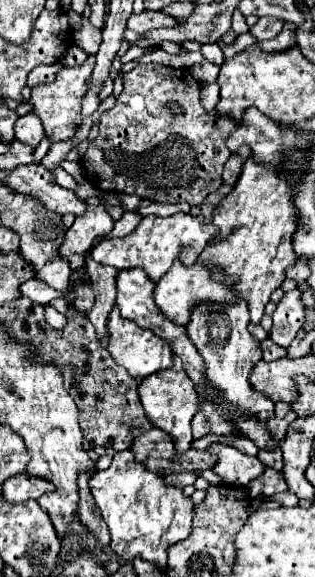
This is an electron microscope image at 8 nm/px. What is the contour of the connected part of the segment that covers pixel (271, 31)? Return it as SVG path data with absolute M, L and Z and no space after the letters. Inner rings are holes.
M263 16L263 18L259 18L259 22L257 22L255 26L249 28L249 32L251 32L259 42L263 42L263 40L271 40L271 38L275 38L275 36L281 32L283 24L285 24L285 22L279 20L279 18Z

